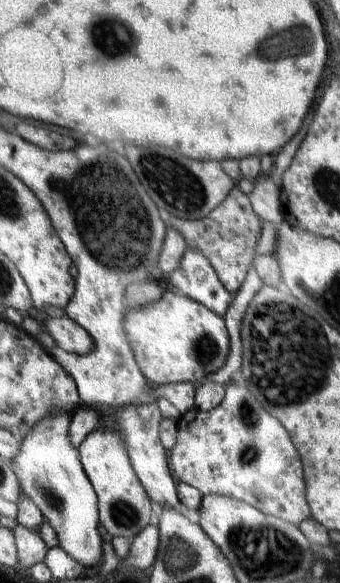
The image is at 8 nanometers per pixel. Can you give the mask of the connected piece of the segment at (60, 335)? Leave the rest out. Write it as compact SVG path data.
M66 315L61 318L48 317L44 325L55 343L63 350L79 356L85 356L93 350L93 339L88 332Z

